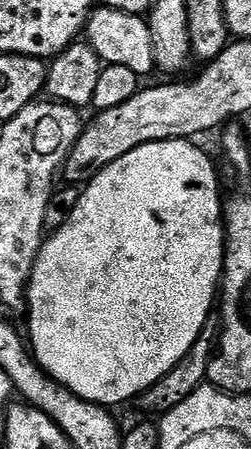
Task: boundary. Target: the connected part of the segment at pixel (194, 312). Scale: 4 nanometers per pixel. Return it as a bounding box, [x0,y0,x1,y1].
[27,139,225,409]

